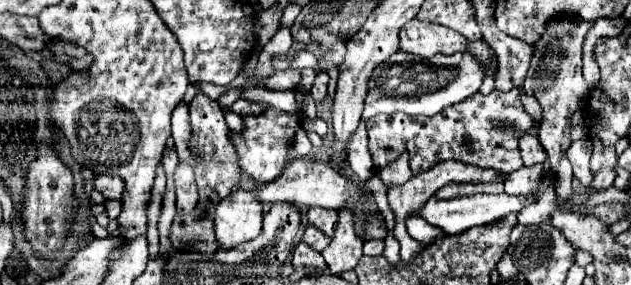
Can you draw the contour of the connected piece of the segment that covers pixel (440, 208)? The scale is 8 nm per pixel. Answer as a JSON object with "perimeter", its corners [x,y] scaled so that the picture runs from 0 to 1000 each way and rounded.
{"perimeter":[[[796,677],[796,684],[742,684],[742,691],[710,698],[710,705],[681,691],[662,740],[656,740],[650,754],[669,761],[681,789],[700,804],[707,825],[723,825],[723,818],[732,818],[745,796],[758,796],[764,782],[780,782],[783,768],[796,768],[796,754],[805,754],[811,740],[824,740],[827,726],[830,726],[830,691],[805,684],[805,677]]]}

